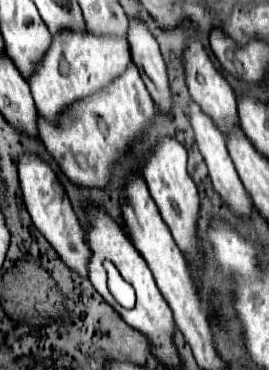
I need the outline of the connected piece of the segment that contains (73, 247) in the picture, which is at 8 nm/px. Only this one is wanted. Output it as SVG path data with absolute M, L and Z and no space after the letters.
M23 154L19 160L19 180L21 180L21 190L25 198L25 206L33 218L33 224L37 230L47 238L47 242L55 248L59 258L79 276L87 278L87 242L83 242L83 228L71 208L71 202L57 180L55 172L35 156Z

